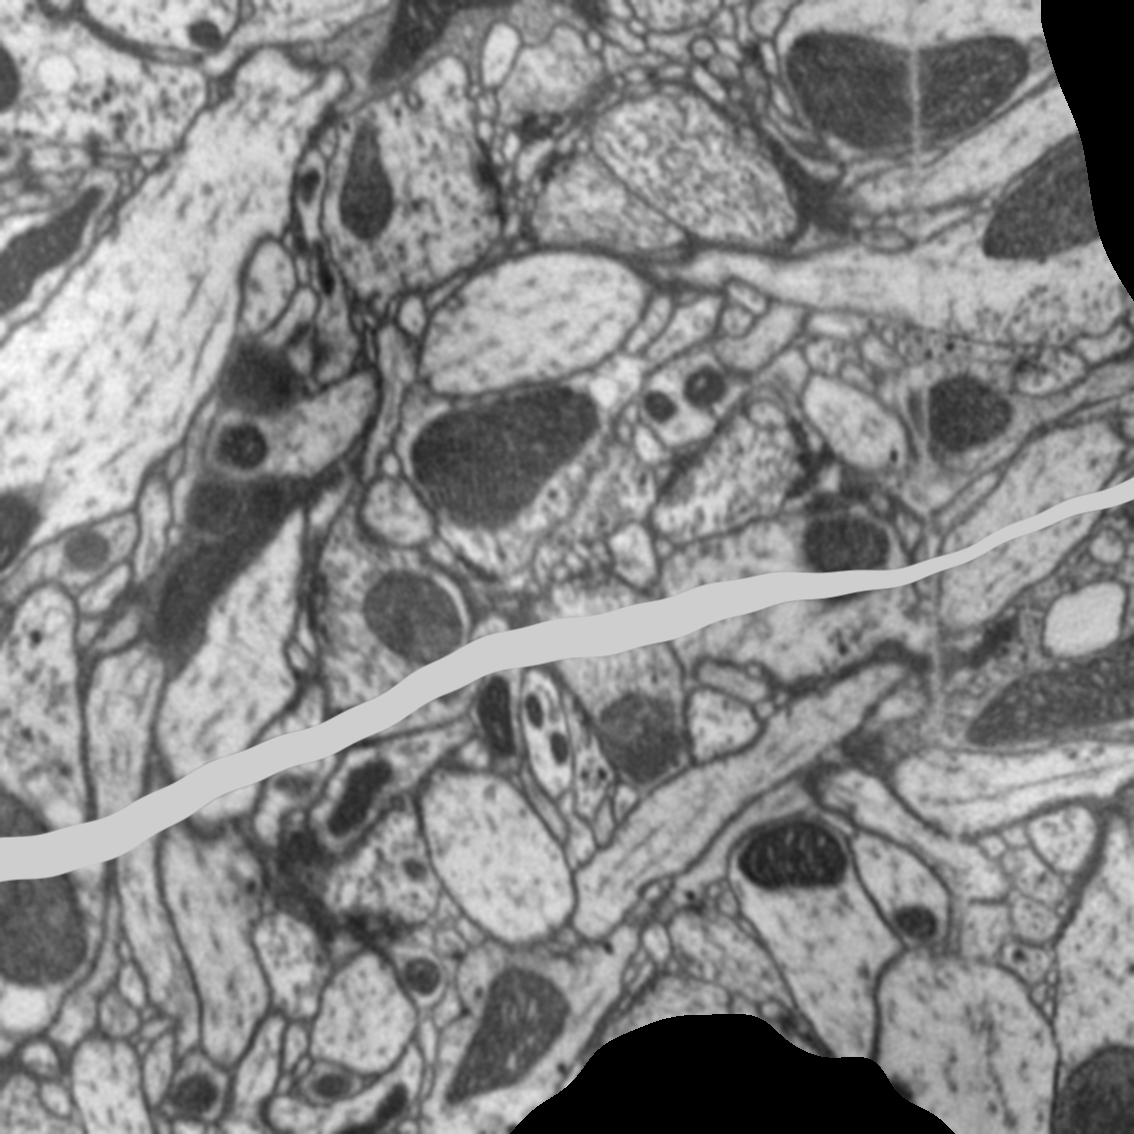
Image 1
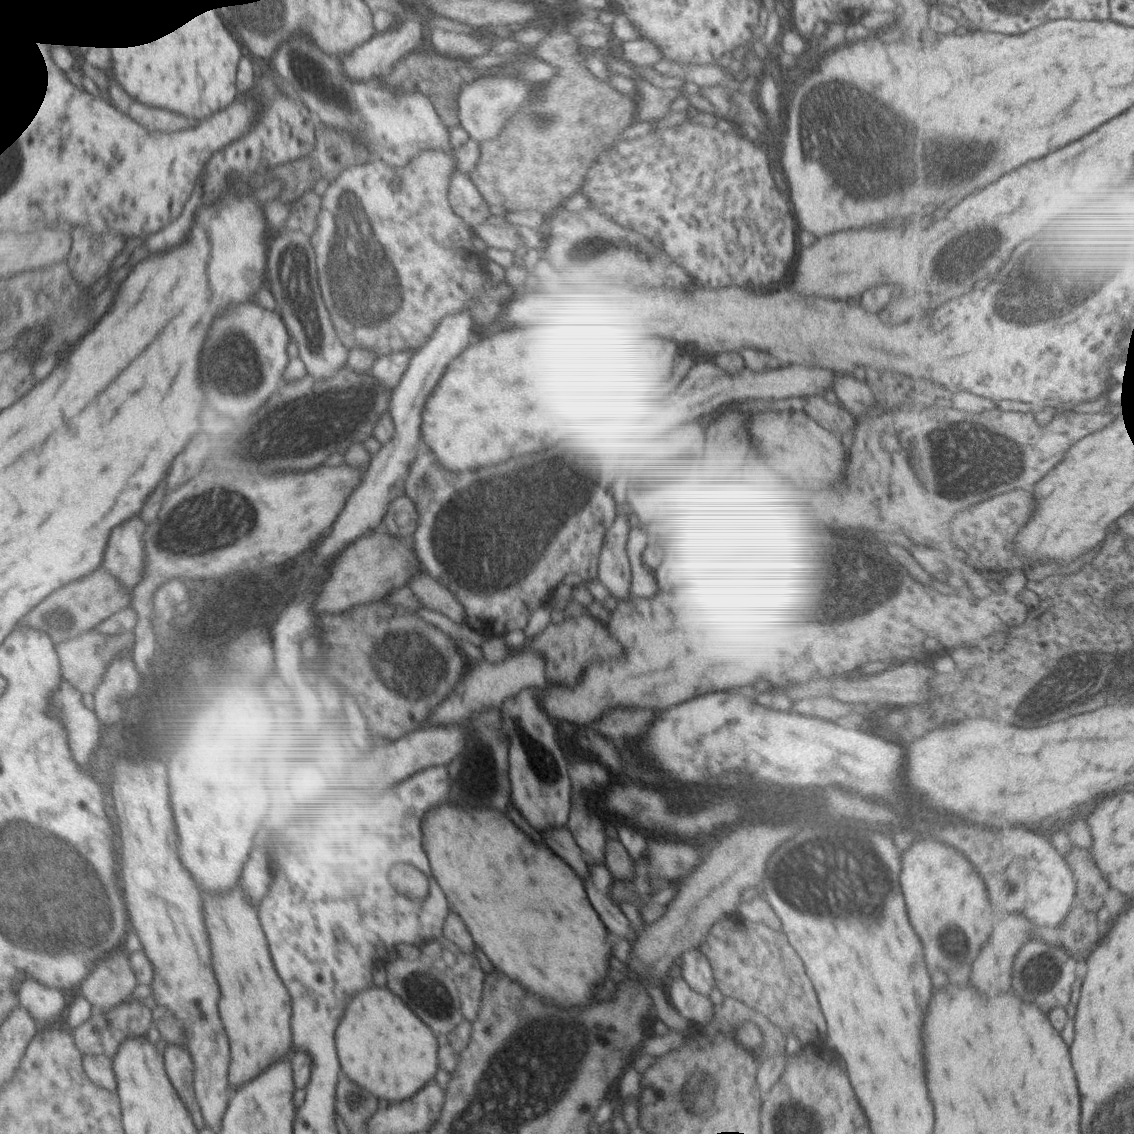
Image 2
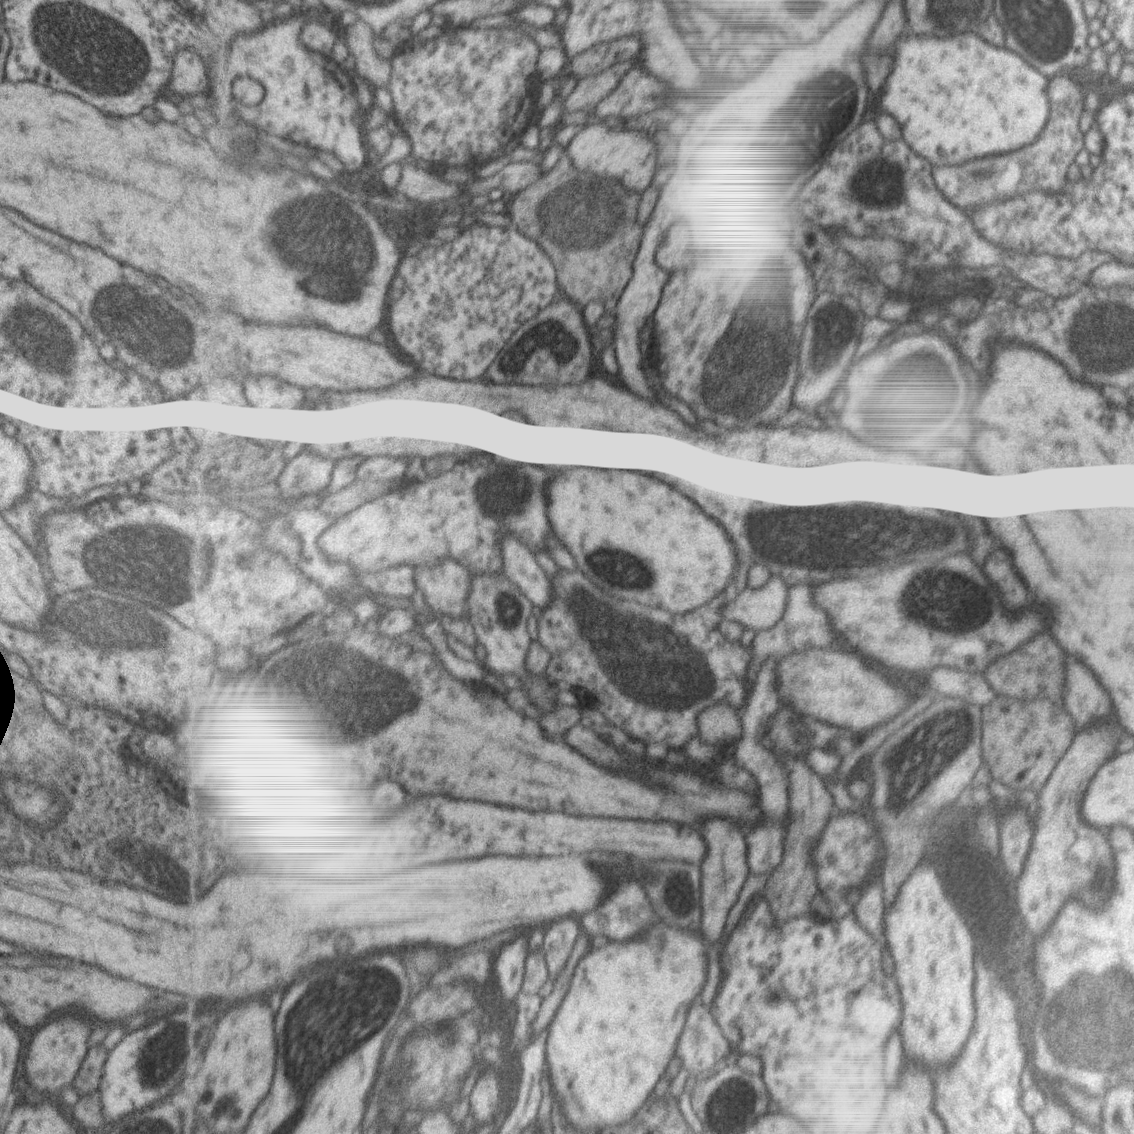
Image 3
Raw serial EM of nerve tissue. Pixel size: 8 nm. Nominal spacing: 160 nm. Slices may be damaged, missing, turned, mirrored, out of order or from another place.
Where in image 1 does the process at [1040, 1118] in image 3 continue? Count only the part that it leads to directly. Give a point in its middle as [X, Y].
[78, 1016]

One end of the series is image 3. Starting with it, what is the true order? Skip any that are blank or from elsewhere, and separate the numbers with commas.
3, 2, 1

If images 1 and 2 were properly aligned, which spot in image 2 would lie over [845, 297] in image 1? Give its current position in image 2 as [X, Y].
[841, 358]

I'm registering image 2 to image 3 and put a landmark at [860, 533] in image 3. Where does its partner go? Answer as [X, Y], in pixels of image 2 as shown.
[268, 439]

